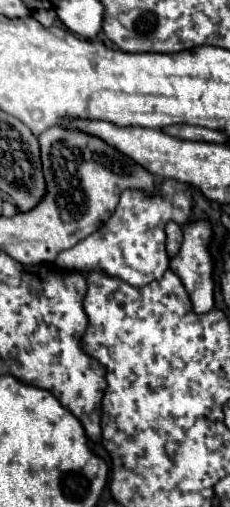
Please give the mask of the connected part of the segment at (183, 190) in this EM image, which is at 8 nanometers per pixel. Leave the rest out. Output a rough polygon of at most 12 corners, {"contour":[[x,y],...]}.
{"contour":[[124,190],[110,220],[56,260],[142,288],[168,270],[166,224],[192,190]]}

